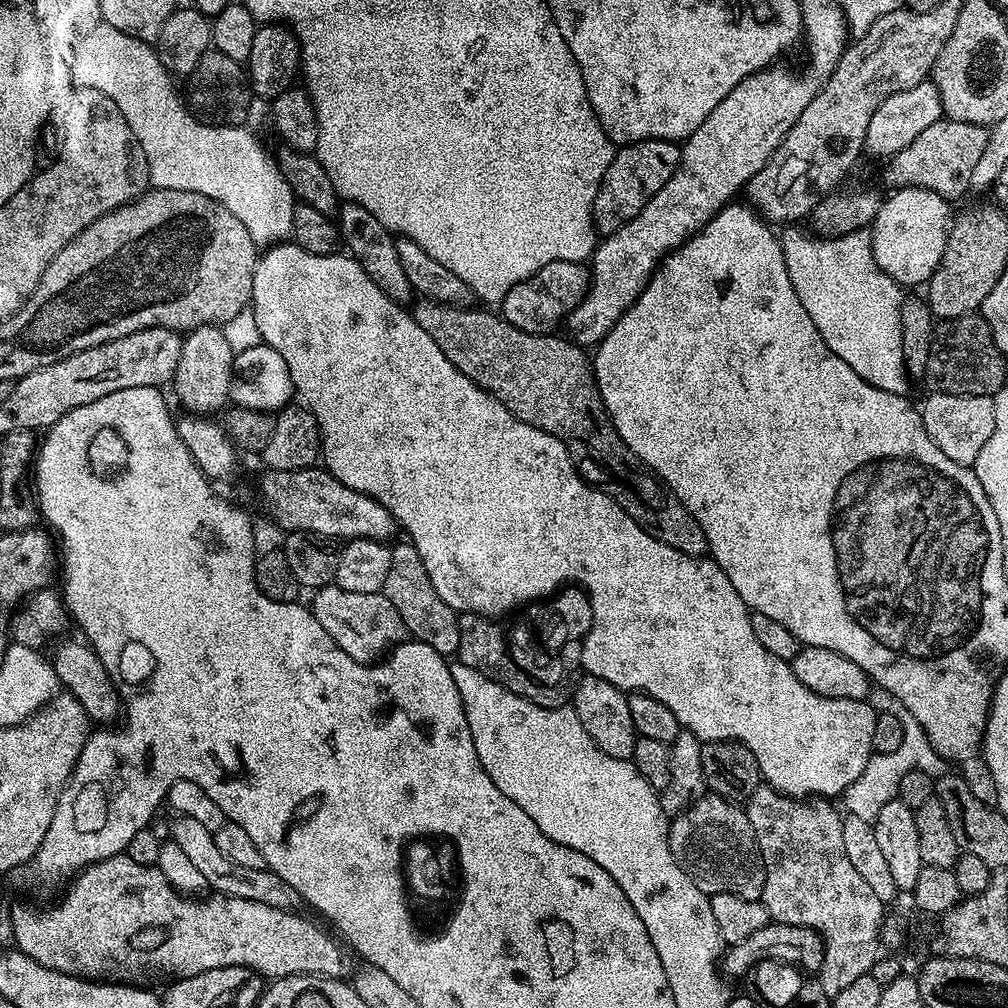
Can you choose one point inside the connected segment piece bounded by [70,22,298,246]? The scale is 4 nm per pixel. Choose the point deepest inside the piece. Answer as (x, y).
(223, 163)

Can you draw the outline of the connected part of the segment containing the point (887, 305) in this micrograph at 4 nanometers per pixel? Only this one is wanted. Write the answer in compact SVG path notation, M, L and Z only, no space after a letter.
M785 227L788 229L779 233L780 245L790 282L794 282L794 294L806 306L818 334L858 378L875 388L903 393L902 288L875 261L871 231L841 232L829 235L829 240L815 240L798 227Z

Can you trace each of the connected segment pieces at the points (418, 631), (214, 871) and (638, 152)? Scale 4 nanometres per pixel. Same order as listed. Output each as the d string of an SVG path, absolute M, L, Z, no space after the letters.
M411 542L395 545L390 558L390 570L386 573L386 582L382 589L384 597L392 603L394 610L404 623L404 631L413 640L421 640L426 646L436 650L445 658L456 656L458 650L458 622L460 616L453 608L446 606L434 590L434 582L430 582L430 574L426 574L426 566L422 566L422 558Z
M184 818L179 822L181 824L173 826L170 838L178 846L182 846L182 851L190 858L194 870L202 873L202 878L206 878L208 888L213 893L234 898L246 898L254 902L262 902L266 906L283 909L295 905L292 904L294 902L297 903L296 893L287 884L282 883L273 872L264 868L238 866L234 862L230 862L230 858L226 858L222 854L222 850L218 850L213 833L209 829L204 828L197 820Z
M640 140L636 144L625 144L617 151L612 165L606 170L592 211L592 219L601 233L613 232L630 222L630 218L646 206L648 199L666 186L680 164L680 149L681 145L671 140Z

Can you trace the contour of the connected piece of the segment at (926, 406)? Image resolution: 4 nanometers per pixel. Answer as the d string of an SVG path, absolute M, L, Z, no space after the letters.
M932 392L922 403L922 415L926 434L930 434L934 446L938 446L950 462L965 466L975 465L982 446L986 446L990 434L994 434L994 399L990 396Z

